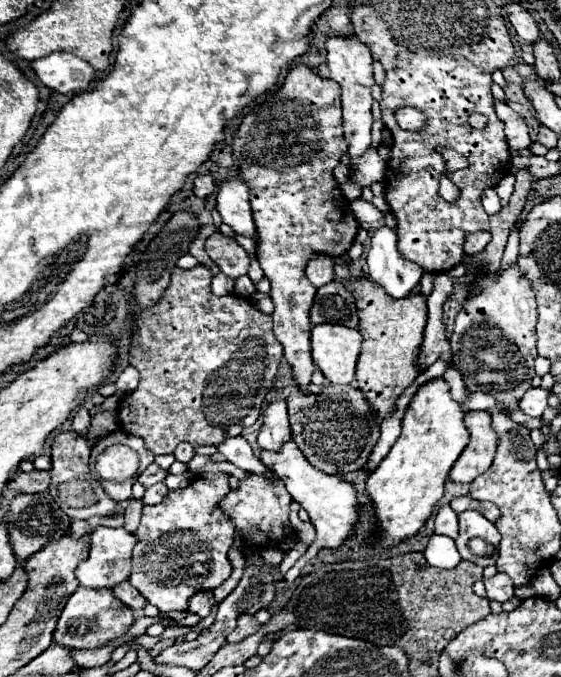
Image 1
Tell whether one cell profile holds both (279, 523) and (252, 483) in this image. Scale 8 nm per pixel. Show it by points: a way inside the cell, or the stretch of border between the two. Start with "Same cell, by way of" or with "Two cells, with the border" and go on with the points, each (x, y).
Same cell, by way of (270, 501)

